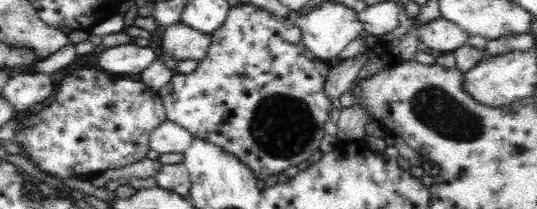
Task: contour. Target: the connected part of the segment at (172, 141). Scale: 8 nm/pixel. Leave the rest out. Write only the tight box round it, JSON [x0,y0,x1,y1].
[149,119,193,154]

